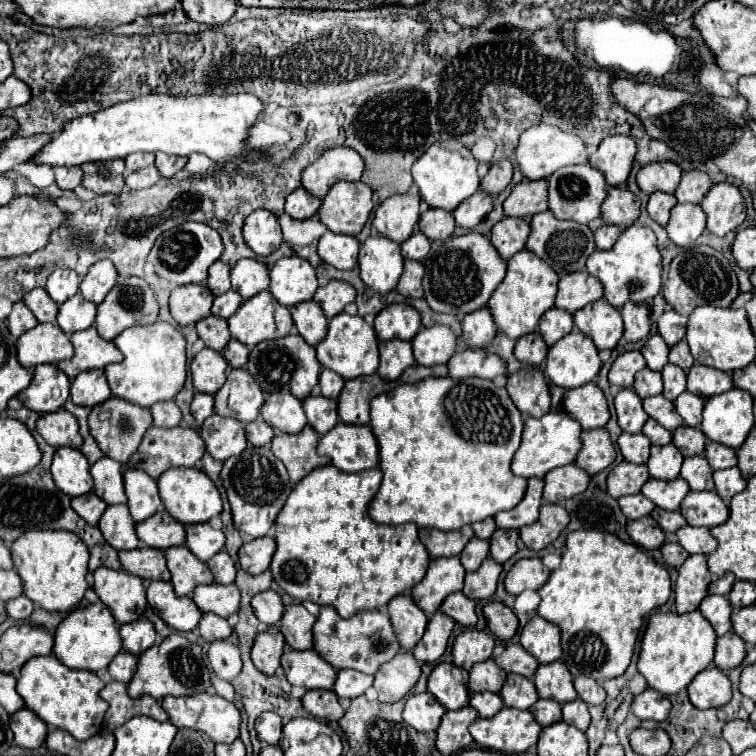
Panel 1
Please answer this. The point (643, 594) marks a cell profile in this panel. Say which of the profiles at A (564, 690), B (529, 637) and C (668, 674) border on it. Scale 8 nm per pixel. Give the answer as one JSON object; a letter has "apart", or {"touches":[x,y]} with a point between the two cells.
{"A":{"touches":[567,668]},"B":{"touches":[557,626]},"C":{"touches":[645,621]}}

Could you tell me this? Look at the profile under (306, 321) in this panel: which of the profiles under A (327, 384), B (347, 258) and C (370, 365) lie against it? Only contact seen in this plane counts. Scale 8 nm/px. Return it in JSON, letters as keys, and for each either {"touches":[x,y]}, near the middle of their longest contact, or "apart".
{"A":"apart","B":"apart","C":{"touches":[326,334]}}

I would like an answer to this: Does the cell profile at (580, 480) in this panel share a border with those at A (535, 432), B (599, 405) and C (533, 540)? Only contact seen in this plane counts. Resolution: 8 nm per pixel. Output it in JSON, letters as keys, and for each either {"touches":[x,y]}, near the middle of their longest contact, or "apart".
{"A":{"touches":[557,467]},"B":"apart","C":{"touches":[552,503]}}

